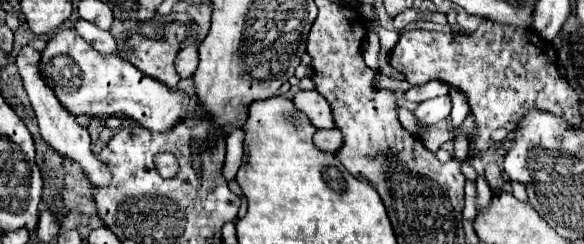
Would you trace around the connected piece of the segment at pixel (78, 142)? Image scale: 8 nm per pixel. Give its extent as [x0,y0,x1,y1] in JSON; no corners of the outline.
[16,46,112,188]

